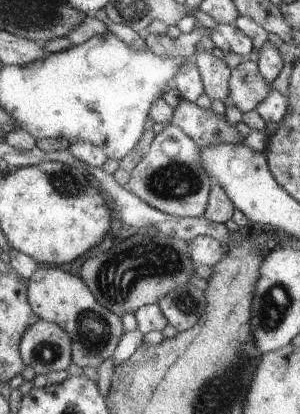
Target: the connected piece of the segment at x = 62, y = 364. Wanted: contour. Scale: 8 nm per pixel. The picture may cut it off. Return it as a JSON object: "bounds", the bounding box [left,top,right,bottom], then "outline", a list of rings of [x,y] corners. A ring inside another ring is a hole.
{"bounds":[19,319,73,376],"outline":[[[40,319],[27,329],[19,352],[25,366],[32,367],[36,376],[65,370],[73,363],[69,335],[61,327]]]}

